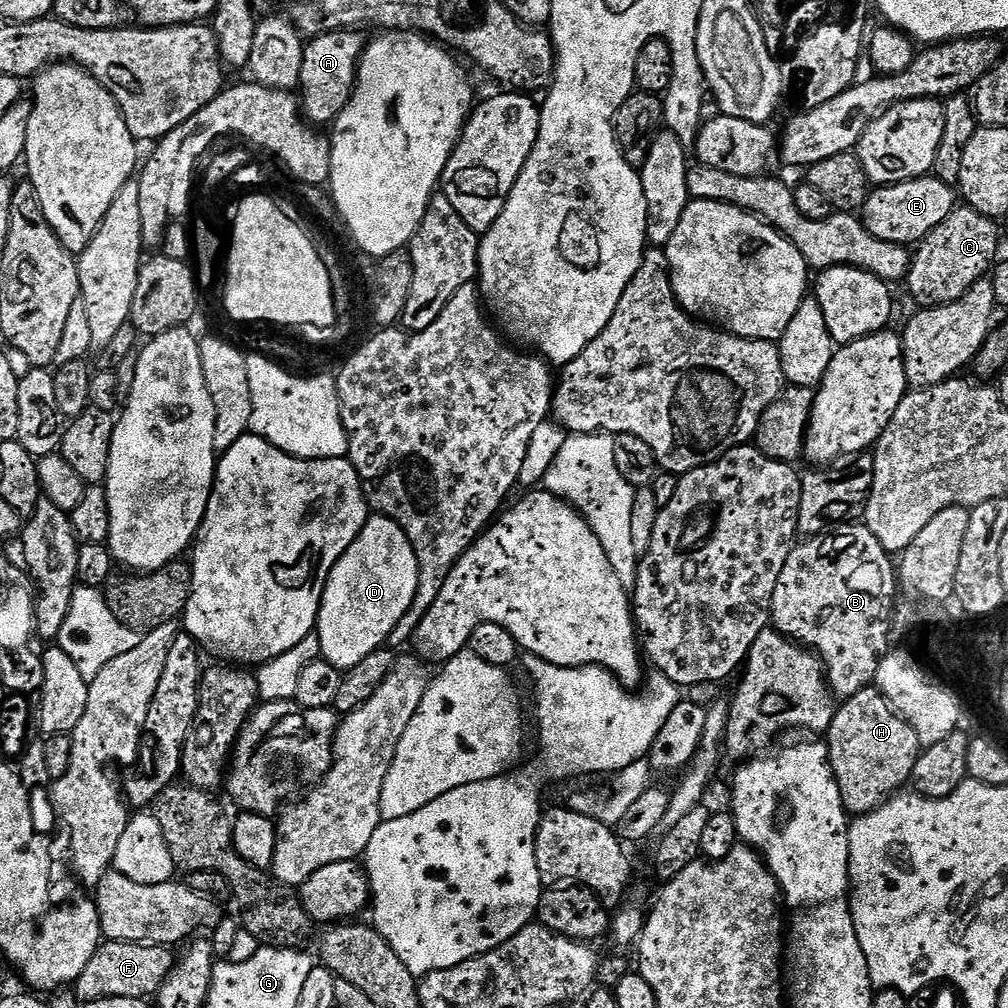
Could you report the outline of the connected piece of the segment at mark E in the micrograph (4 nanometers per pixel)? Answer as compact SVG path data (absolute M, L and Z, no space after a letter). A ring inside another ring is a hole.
M929 174L904 178L899 183L869 191L862 209L862 219L865 228L880 239L908 246L911 240L923 241L942 222L946 222L957 204L955 190L946 181L939 180L936 174Z

